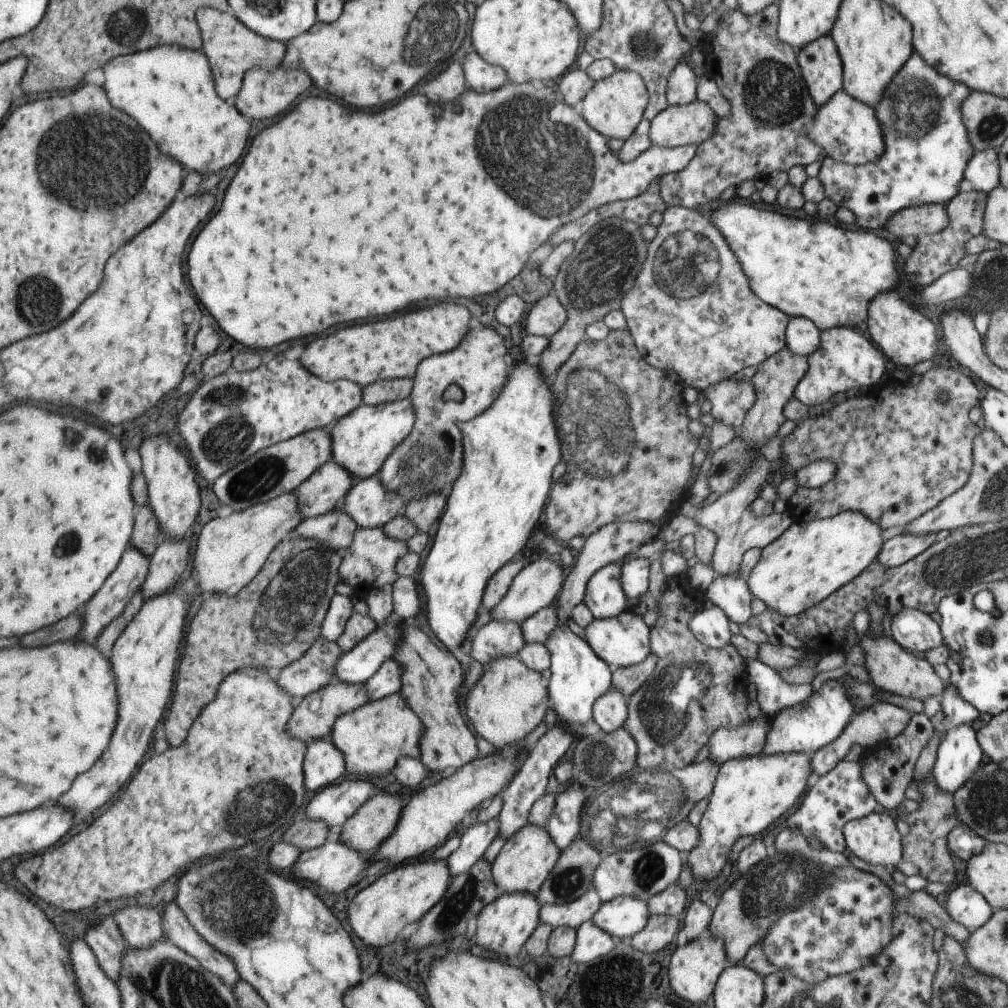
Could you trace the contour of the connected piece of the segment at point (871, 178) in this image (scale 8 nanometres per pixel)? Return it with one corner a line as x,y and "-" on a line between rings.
914,52
906,66
891,80
883,98
874,108
882,122
883,136
886,138
884,154
876,162
858,166
844,164
831,157
824,158
817,177
824,186
825,198
832,200
838,207
848,208
856,216
858,228
869,231
887,228
891,216
904,208
929,204
946,206
959,194
968,163
975,156
975,146
972,145
963,114
963,104
972,91
964,84
956,84
948,76
940,74
934,65
928,64
918,52

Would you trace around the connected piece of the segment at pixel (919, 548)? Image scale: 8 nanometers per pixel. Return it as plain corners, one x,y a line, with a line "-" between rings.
930,532
926,536
914,536
914,534
899,534
890,538
883,544
878,560
888,568
906,564
915,556
922,554
934,544
936,533

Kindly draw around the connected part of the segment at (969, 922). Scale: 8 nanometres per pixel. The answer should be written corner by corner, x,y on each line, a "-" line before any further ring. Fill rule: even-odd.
971,884
951,887
945,908
948,914
970,930
970,933
984,926
994,911
986,898
976,892

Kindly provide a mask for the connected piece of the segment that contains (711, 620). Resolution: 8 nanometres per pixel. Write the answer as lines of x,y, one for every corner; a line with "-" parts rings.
716,604
710,609
698,611
692,620
688,622
690,632
697,638
710,646
710,648
720,649
724,646
727,637
732,635
730,632
730,620
726,616
726,612
722,612
722,608
718,608

